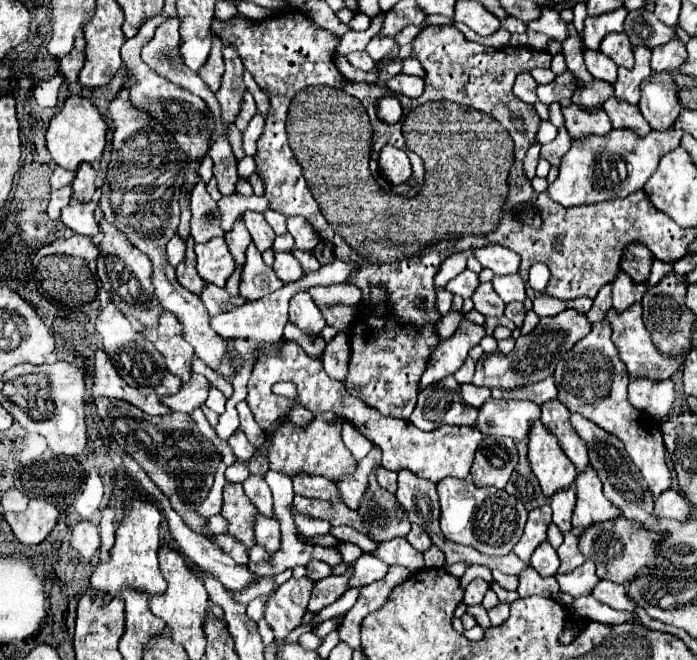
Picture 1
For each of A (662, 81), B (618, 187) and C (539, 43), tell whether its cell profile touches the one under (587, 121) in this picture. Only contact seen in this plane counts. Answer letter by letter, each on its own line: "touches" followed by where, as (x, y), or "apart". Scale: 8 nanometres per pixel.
A: apart
B: touches (593, 135)
C: apart

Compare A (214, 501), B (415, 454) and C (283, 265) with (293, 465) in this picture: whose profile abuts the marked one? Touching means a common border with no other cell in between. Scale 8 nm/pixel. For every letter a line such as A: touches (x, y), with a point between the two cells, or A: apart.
A: apart
B: touches (332, 412)
C: apart

